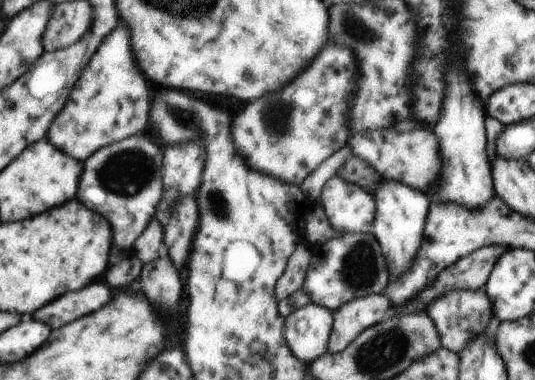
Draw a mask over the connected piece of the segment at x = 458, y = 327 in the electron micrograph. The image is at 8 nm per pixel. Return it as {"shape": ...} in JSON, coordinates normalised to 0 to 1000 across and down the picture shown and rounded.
{"shape":[[[849,763],[826,784],[819,784],[804,811],[800,832],[817,863],[824,911],[849,921],[852,932],[864,926],[869,911],[882,900],[882,889],[901,882],[910,868],[912,853],[921,850],[920,795],[905,768],[882,768],[882,763]]]}

